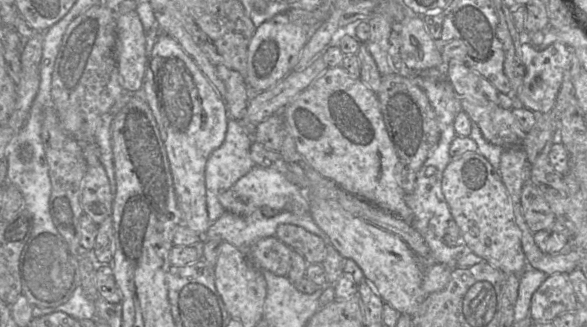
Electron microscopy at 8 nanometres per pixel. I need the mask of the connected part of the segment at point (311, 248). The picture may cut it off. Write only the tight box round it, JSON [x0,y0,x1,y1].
[275,224,326,265]

